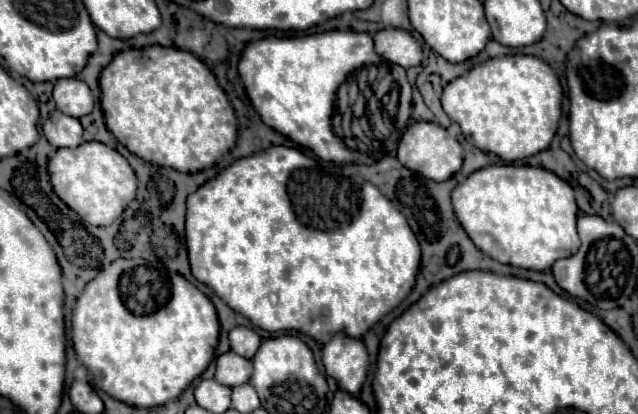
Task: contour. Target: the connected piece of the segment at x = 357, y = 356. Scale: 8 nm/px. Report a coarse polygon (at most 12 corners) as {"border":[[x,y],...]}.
{"border":[[337,333],[323,345],[323,365],[357,397],[369,355],[361,339]]}

